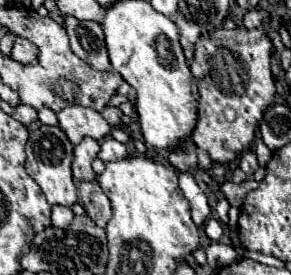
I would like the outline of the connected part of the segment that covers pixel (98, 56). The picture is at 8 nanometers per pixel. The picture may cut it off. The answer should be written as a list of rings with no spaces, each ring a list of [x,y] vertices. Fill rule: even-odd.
[[[66,16],[66,32],[70,36],[70,46],[72,52],[90,64],[94,70],[110,70],[110,60],[108,60],[108,50],[104,42],[104,32],[98,22],[82,22],[76,20],[74,16]]]

